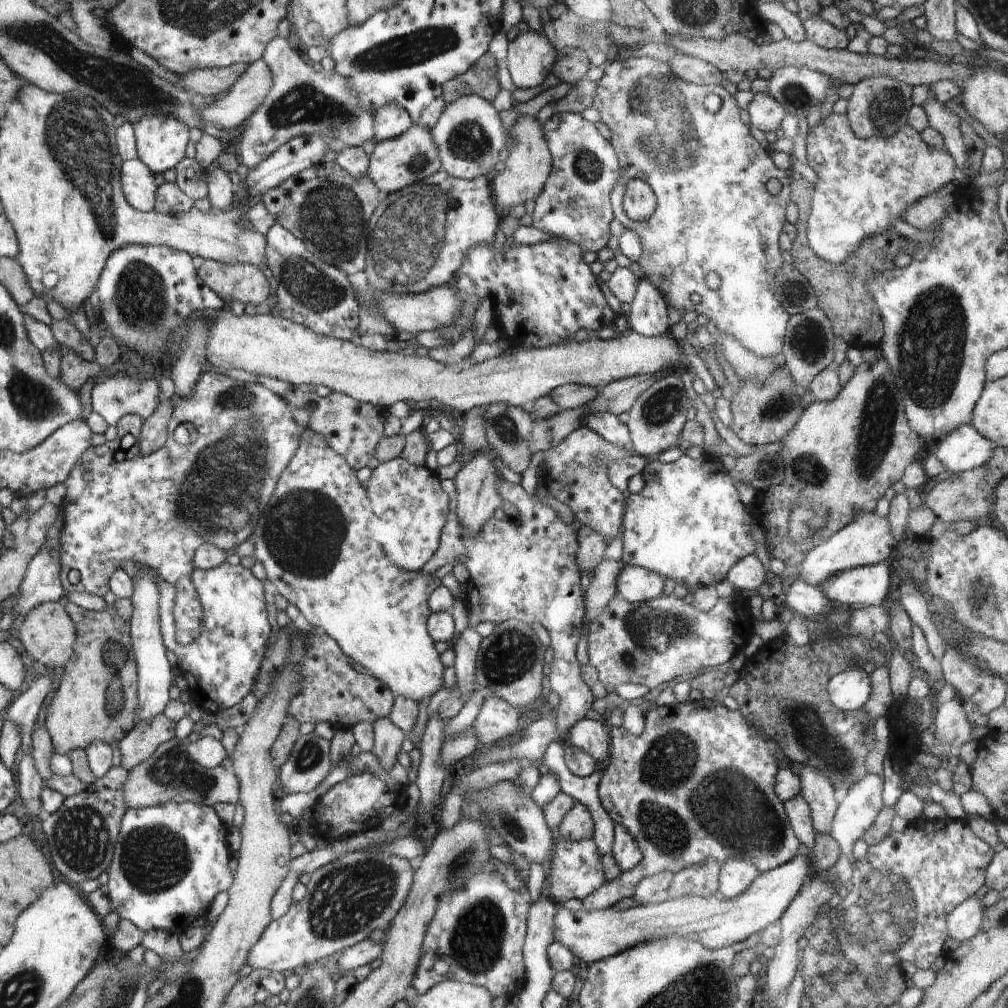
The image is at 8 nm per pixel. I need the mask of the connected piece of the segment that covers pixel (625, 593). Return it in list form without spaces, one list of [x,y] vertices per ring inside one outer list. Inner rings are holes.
[[[637,565],[624,566],[616,585],[617,596],[634,605],[665,596],[665,579],[658,572]]]

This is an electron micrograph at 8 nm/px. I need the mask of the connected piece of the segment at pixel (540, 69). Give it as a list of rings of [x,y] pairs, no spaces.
[[[526,30],[519,33],[507,46],[508,71],[517,89],[544,85],[552,73],[557,50],[542,32]]]

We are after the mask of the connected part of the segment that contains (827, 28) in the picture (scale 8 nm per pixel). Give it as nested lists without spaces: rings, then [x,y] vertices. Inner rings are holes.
[[[814,16],[802,24],[804,26],[806,40],[828,49],[847,49],[851,37],[851,30],[838,30],[830,23]]]

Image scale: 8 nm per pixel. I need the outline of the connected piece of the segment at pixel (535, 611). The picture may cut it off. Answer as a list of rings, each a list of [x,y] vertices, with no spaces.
[[[505,479],[498,482],[498,492],[502,496],[502,502],[508,501],[518,509],[517,518],[490,518],[482,532],[478,534],[466,534],[462,526],[458,524],[456,515],[450,515],[446,526],[442,530],[438,551],[428,560],[428,563],[420,570],[420,574],[435,576],[438,569],[445,563],[460,558],[468,572],[470,581],[467,583],[466,604],[468,608],[468,627],[475,628],[482,622],[493,624],[504,623],[510,619],[520,620],[533,626],[536,622],[542,624],[551,639],[554,649],[552,660],[545,679],[545,687],[555,692],[560,697],[560,705],[553,715],[558,728],[558,738],[561,743],[566,743],[568,732],[576,722],[580,722],[592,714],[595,699],[588,686],[580,678],[581,666],[576,658],[576,651],[582,633],[583,620],[585,618],[585,595],[580,583],[581,572],[576,564],[576,542],[574,528],[558,518],[557,504],[548,505],[540,502],[535,495],[530,496],[520,484],[512,484]]]

